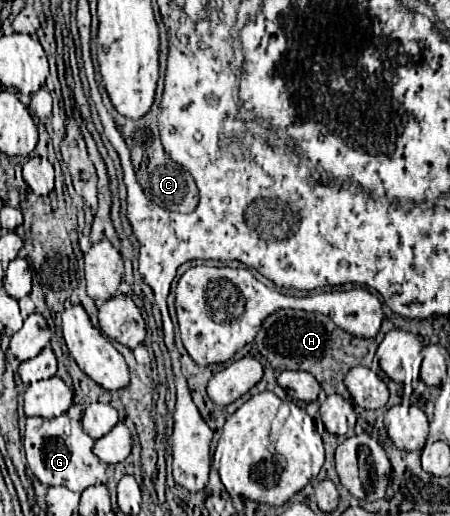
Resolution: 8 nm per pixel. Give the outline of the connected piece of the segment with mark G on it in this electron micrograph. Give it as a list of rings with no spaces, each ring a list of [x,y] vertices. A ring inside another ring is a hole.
[[[60,415],[54,419],[44,417],[28,417],[24,431],[24,451],[28,459],[28,469],[40,479],[42,485],[64,485],[70,491],[82,493],[92,485],[106,483],[106,467],[92,453],[94,439],[82,429],[80,421],[70,419],[68,415]]]

